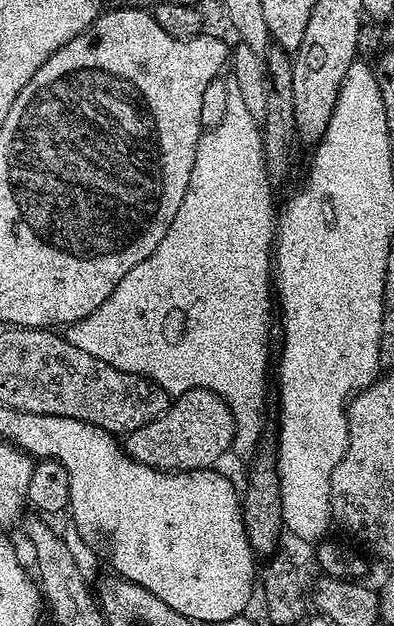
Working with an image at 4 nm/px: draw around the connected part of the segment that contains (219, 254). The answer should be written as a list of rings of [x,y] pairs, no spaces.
[[[231,92],[228,96],[228,112],[224,116],[224,120],[220,120],[220,124],[209,127],[198,140],[196,160],[192,164],[192,176],[188,180],[188,188],[184,192],[184,200],[180,204],[180,212],[176,212],[176,216],[172,220],[164,240],[160,240],[160,244],[156,244],[156,252],[152,252],[152,256],[148,256],[148,260],[140,260],[140,264],[136,264],[136,268],[132,268],[128,272],[128,276],[124,276],[124,280],[120,280],[120,284],[116,284],[116,288],[112,288],[108,300],[104,300],[104,304],[100,304],[100,308],[96,308],[96,312],[84,316],[79,322],[69,323],[65,327],[64,336],[69,342],[76,344],[76,348],[81,348],[84,352],[88,352],[88,356],[96,356],[96,360],[104,360],[104,364],[112,364],[112,368],[120,368],[124,372],[132,372],[133,374],[150,378],[160,388],[164,388],[166,394],[171,396],[177,396],[189,390],[211,390],[222,395],[222,382],[206,382],[206,374],[238,374],[238,370],[244,370],[246,364],[250,364],[250,362],[264,360],[269,363],[272,358],[270,353],[270,241],[274,238],[274,214],[270,200],[270,189],[272,189],[272,183],[266,176],[266,161],[262,155],[262,132],[259,123],[254,121],[254,117],[249,114],[248,108],[244,108],[244,100],[240,100],[237,92]]]

